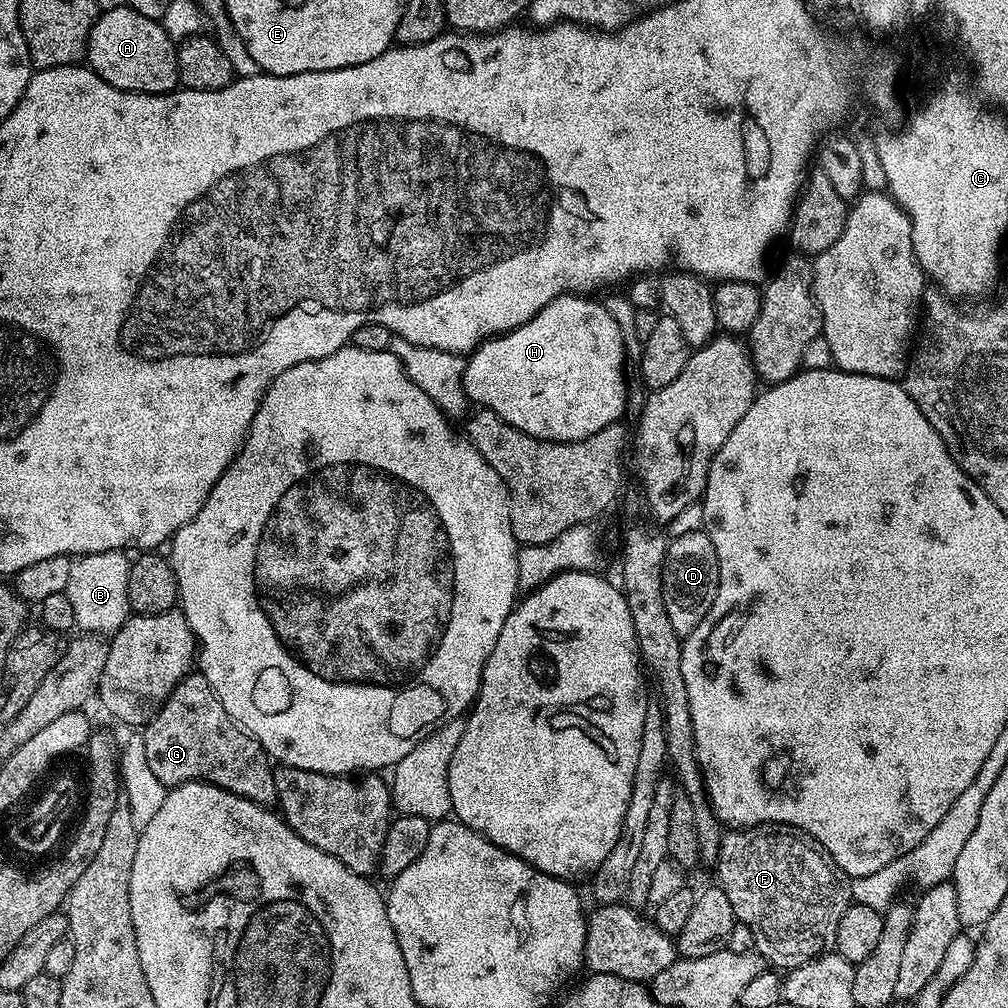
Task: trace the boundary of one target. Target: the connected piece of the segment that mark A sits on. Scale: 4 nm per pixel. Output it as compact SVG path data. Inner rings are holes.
M130 7L106 8L92 24L87 67L93 68L110 86L127 92L174 92L180 84L177 45L159 20L145 18Z

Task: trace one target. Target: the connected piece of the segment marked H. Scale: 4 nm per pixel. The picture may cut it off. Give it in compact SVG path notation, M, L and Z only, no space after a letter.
M569 294L551 300L542 311L534 314L534 318L530 318L530 322L526 322L509 332L501 332L485 340L483 344L479 344L475 352L467 357L464 365L464 389L473 405L489 408L490 411L498 414L510 426L514 426L534 438L574 442L575 440L590 438L590 434L598 434L598 430L617 423L621 419L620 415L626 412L630 384L629 381L624 381L624 364L626 365L624 335L620 333L618 322L614 322L610 310L606 310L606 306L599 299L589 298L584 294Z

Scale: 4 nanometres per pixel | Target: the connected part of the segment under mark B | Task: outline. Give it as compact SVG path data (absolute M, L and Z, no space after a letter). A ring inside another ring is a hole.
M123 551L99 552L73 559L66 593L74 606L75 627L81 633L115 634L128 621L130 609L126 582L129 557Z

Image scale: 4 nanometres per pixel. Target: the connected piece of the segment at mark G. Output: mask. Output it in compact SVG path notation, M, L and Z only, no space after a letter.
M184 676L148 721L142 735L150 770L154 770L154 778L165 786L202 780L255 804L272 806L277 803L273 761L263 746L222 706L204 676Z

